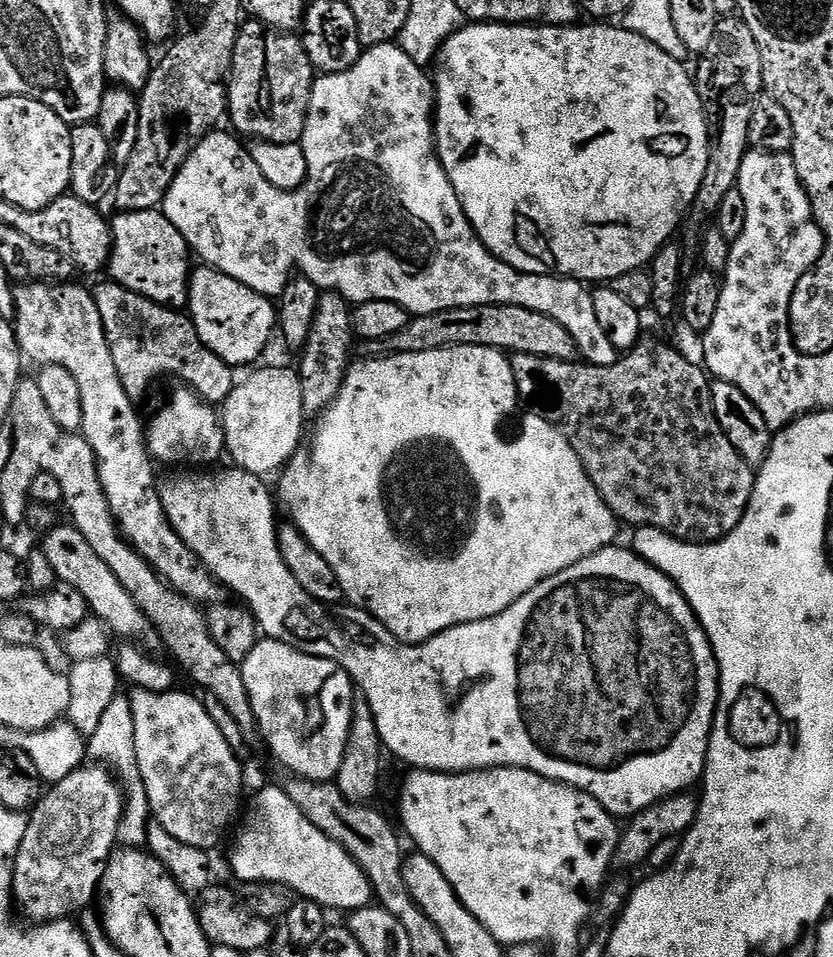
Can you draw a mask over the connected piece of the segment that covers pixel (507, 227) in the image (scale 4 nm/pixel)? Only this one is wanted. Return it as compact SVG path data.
M472 22L467 26L469 28L457 27L452 35L440 45L438 57L440 56L441 72L434 76L434 131L436 133L436 151L440 154L446 174L462 202L462 210L466 218L472 223L472 229L475 230L477 238L492 251L502 262L506 262L514 270L534 274L535 276L563 276L581 282L588 280L600 280L596 282L616 282L619 276L628 276L635 268L651 265L652 260L659 254L660 249L673 239L672 231L681 227L686 213L696 200L698 190L702 186L702 178L706 174L706 166L710 158L711 140L708 138L708 119L704 113L704 107L700 101L700 95L696 89L696 81L684 69L685 65L676 60L666 50L654 46L646 38L628 31L623 26L611 28L608 22L588 22L592 24L581 23L579 26L537 26L535 24L498 24L495 22Z

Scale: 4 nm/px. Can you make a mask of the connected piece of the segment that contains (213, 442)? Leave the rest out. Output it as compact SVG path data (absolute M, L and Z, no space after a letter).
M176 386L169 398L168 404L164 404L156 412L156 417L146 424L146 441L148 453L153 461L161 464L204 464L200 466L212 466L216 459L225 455L224 429L221 417L217 409L208 401L204 400L198 393L193 392L187 386Z

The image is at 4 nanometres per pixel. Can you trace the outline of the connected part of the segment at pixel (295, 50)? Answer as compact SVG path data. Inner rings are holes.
M255 18L241 27L227 81L227 115L236 123L237 133L246 132L250 138L275 144L299 143L305 130L316 71L303 39L294 35L270 29Z

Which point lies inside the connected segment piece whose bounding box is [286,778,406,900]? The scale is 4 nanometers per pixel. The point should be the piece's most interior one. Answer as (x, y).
(364, 833)

